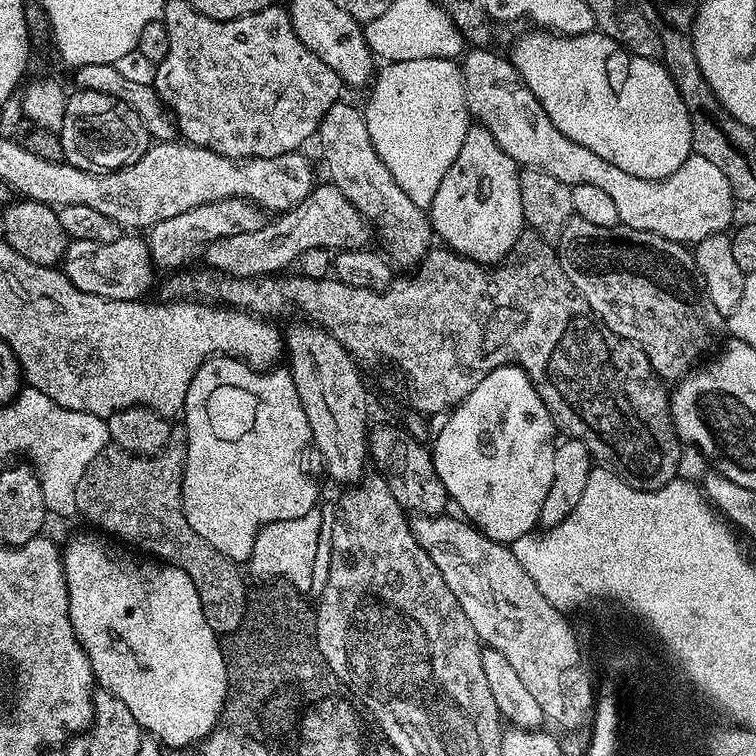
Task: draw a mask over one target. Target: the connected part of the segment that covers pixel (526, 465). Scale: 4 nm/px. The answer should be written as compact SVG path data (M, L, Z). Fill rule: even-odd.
M507 364L482 378L472 393L447 413L446 419L448 421L441 426L436 441L430 444L430 451L438 478L442 478L442 486L448 491L449 501L457 504L464 511L461 512L463 519L486 538L511 546L540 524L542 502L546 502L550 482L554 482L558 429L550 410L546 410L531 378L519 366Z

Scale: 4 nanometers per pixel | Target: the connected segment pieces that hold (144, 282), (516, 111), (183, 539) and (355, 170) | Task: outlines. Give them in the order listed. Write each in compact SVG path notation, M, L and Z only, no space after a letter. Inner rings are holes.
M122 234L114 242L86 242L85 240L72 240L68 247L64 249L62 257L62 271L78 290L86 290L86 294L98 294L102 298L111 300L138 300L147 297L147 292L157 283L156 273L158 268L153 263L151 252L147 243L140 240L136 234Z
M476 46L463 53L464 93L471 119L479 127L490 130L490 134L494 134L494 142L498 142L498 146L502 146L502 150L506 150L506 154L510 154L510 158L515 160L517 165L524 168L542 168L546 174L554 174L554 178L569 186L599 186L605 194L610 194L610 199L616 203L618 218L623 227L658 234L670 242L695 246L714 234L727 233L733 227L732 211L738 204L732 195L730 182L726 174L722 174L718 164L710 162L704 156L693 154L686 162L682 162L682 166L678 166L678 170L674 170L674 174L661 180L634 178L634 174L626 174L626 170L614 166L614 162L598 158L594 150L586 150L586 146L570 142L570 138L566 138L566 134L562 134L562 130L558 130L558 126L550 122L546 110L542 110L538 98L534 98L532 91L525 86L524 79L518 74L511 59L507 55L499 56L498 53L491 52L492 50L488 46Z
M180 422L172 425L166 446L159 454L152 457L135 456L122 450L118 445L109 443L108 447L98 454L98 458L94 458L94 462L90 462L86 470L82 470L82 476L78 478L76 510L82 516L84 512L85 518L93 523L91 525L103 533L113 537L118 536L116 538L125 545L132 544L144 551L141 553L156 557L165 563L174 565L175 568L186 570L186 574L189 575L191 582L198 590L198 598L202 602L206 622L210 626L216 625L217 630L220 622L226 622L226 608L232 608L232 604L236 604L238 614L242 614L242 610L245 609L244 590L240 586L242 568L241 565L236 565L230 557L223 556L216 544L208 542L200 536L200 532L190 528L190 522L186 519L181 502L181 483L184 481L184 464L187 453L188 432Z
M344 103L330 106L320 123L318 141L324 164L328 167L327 179L335 188L342 190L346 198L350 198L352 205L374 229L378 240L380 236L384 243L383 251L390 257L391 263L401 264L404 270L415 269L434 244L429 213L416 205L398 182L394 182L394 174L390 174L386 162L378 158L378 150L374 150L370 142L365 113L361 109L359 112L352 104Z

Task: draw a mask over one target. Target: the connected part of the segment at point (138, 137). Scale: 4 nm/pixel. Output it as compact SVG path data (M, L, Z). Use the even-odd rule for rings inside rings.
M76 90L65 99L62 126L58 130L64 160L87 172L117 172L142 158L150 137L142 118L118 98L101 92Z

